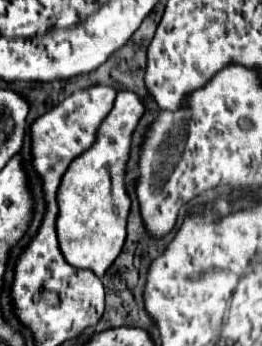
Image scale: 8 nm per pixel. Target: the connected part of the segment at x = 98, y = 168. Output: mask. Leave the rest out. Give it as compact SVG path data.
M118 91L112 111L98 127L94 145L68 165L56 193L58 247L72 267L90 269L98 277L102 277L102 273L106 273L110 267L110 261L118 257L122 251L122 241L126 239L130 197L124 191L124 165L130 153L132 131L136 129L142 115L144 105L140 97L130 91Z

